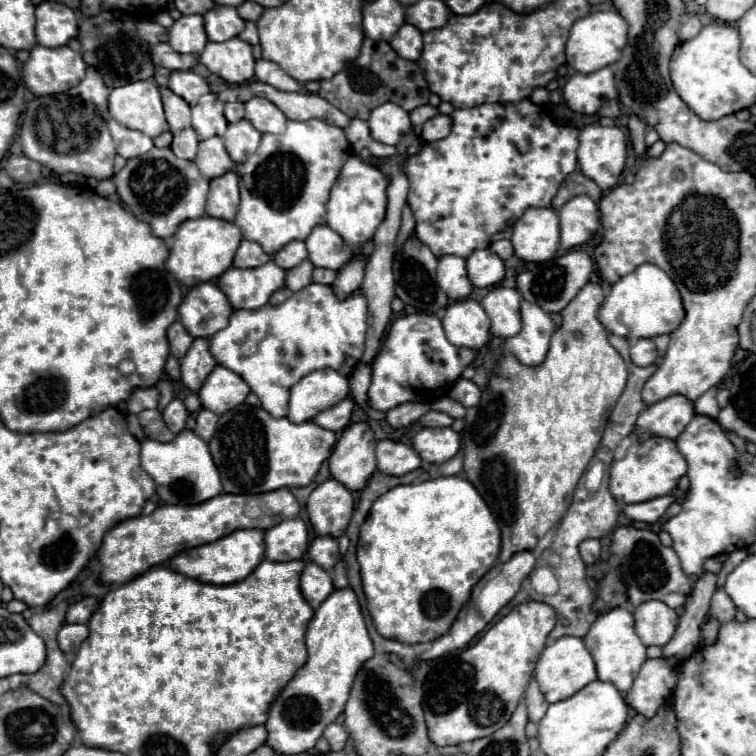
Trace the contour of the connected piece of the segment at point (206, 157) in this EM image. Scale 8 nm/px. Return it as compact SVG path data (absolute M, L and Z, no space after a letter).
M210 137L206 141L200 141L200 149L198 149L198 155L196 155L194 163L198 165L200 173L206 179L220 177L220 175L234 169L234 161L226 153L222 137Z

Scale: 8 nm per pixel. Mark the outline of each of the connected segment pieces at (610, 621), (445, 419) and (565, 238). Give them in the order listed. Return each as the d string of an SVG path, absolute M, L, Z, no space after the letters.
M620 607L606 615L598 615L584 637L584 643L594 657L598 679L612 683L620 693L626 693L632 687L632 681L638 677L640 665L646 661L646 645L636 637L632 613L626 607Z
M428 411L424 417L420 417L422 427L448 427L452 425L452 417L442 411Z
M572 197L560 211L560 237L562 249L572 249L586 243L600 225L598 205L590 197Z

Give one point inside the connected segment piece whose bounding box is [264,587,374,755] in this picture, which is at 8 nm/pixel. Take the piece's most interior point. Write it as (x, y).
(338, 643)

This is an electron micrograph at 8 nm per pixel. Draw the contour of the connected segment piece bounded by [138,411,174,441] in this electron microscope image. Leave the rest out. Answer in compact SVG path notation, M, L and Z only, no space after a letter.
M142 411L140 415L140 421L142 421L142 427L144 427L144 431L152 437L152 439L160 439L160 441L172 441L174 439L174 435L170 437L170 435L166 435L166 427L164 427L164 423L162 423L162 415L160 415L160 411Z

